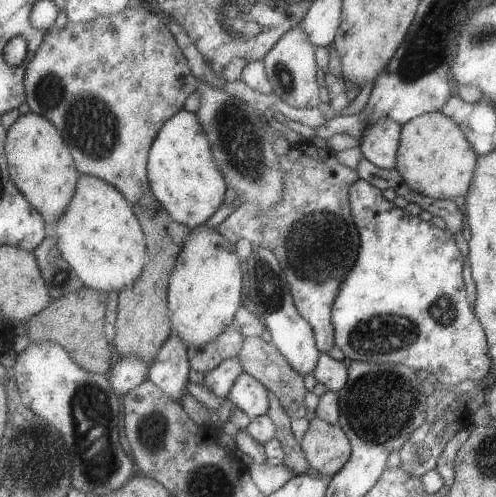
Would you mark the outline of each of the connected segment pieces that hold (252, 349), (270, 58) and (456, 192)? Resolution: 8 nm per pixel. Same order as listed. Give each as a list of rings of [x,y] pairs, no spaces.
[[[244,337],[237,357],[240,359],[243,372],[247,372],[259,380],[269,392],[273,392],[292,420],[306,416],[304,395],[307,390],[304,387],[303,375],[291,366],[273,342],[266,342],[262,337]]]
[[[298,25],[286,31],[266,53],[263,58],[266,74],[273,92],[282,97],[284,102],[297,109],[313,109],[320,104],[320,95],[318,82],[316,81],[316,49],[307,39],[308,35],[303,28]]]
[[[440,111],[414,117],[401,125],[396,168],[406,184],[424,196],[452,200],[466,196],[474,178],[477,158],[464,131]]]

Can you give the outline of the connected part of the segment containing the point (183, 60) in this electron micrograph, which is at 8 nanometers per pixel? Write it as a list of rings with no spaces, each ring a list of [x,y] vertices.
[[[145,2],[139,6],[126,5],[119,13],[100,15],[87,23],[68,22],[62,28],[57,26],[50,27],[45,32],[40,48],[34,53],[34,57],[27,62],[24,75],[25,102],[28,103],[32,112],[45,116],[56,126],[58,132],[64,137],[80,174],[97,176],[112,184],[112,186],[115,186],[122,192],[130,204],[134,204],[144,192],[150,189],[147,162],[150,147],[158,131],[171,116],[174,116],[179,110],[183,109],[184,101],[188,98],[189,94],[197,90],[198,83],[197,78],[189,67],[188,59],[184,56],[176,39],[172,36],[163,20]]]

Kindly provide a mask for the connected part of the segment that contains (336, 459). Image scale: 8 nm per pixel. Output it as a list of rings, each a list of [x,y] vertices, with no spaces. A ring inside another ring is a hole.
[[[320,417],[309,421],[301,442],[311,470],[322,477],[333,477],[350,460],[351,442],[340,424],[330,424]]]

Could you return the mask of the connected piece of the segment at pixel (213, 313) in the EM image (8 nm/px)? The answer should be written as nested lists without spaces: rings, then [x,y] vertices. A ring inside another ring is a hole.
[[[206,224],[191,229],[171,272],[167,292],[171,328],[181,336],[187,348],[203,347],[214,337],[220,336],[233,324],[236,311],[247,302],[242,296],[241,263],[235,246],[216,227]]]

